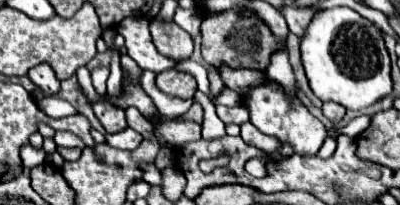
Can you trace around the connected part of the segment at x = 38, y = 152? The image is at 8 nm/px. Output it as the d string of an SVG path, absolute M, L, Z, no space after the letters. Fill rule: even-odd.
M26 143L26 145L20 147L20 159L22 159L22 165L24 165L24 167L36 167L38 163L44 163L46 153L44 153L42 147L36 149L36 147L32 147L30 143Z

